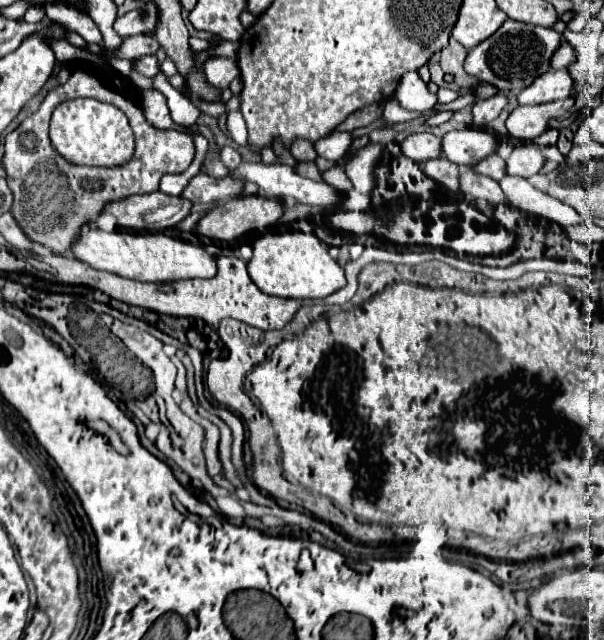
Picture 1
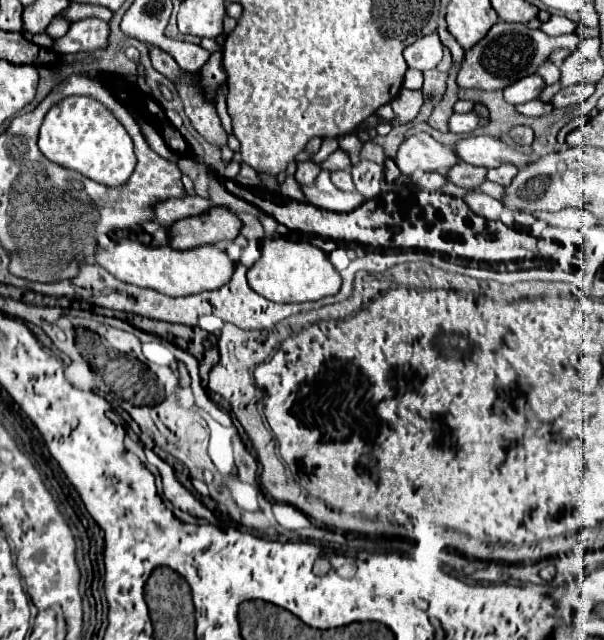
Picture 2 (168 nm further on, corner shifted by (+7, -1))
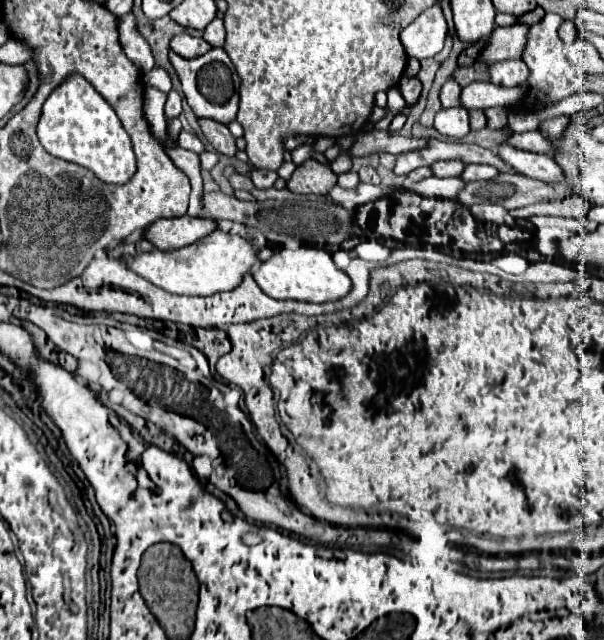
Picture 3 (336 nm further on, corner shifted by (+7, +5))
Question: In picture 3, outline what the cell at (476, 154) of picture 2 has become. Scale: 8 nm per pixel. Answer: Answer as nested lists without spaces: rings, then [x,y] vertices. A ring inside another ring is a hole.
[[[505,142],[499,144],[497,154],[505,162],[509,162],[509,166],[513,166],[517,172],[521,172],[529,178],[537,178],[537,180],[543,180],[543,182],[563,182],[565,180],[565,172],[561,170],[561,166],[547,154],[513,150]]]

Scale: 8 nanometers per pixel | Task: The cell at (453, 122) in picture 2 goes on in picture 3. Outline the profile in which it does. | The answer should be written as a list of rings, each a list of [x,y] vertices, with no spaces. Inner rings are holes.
[[[443,108],[435,116],[433,128],[449,138],[463,138],[469,132],[469,114],[465,108]]]

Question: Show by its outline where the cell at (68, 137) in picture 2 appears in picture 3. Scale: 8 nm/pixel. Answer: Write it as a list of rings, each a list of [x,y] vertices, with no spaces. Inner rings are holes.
[[[69,74],[49,94],[37,130],[39,142],[49,154],[89,168],[103,182],[125,184],[135,174],[135,154],[129,134],[121,126],[115,110],[81,74]]]

